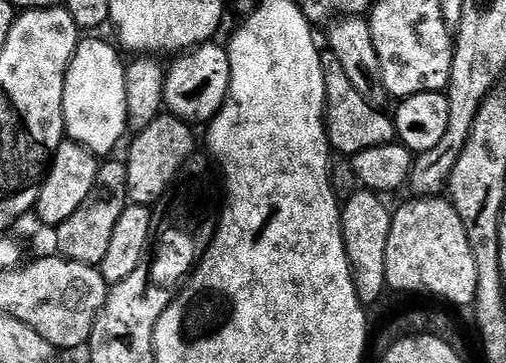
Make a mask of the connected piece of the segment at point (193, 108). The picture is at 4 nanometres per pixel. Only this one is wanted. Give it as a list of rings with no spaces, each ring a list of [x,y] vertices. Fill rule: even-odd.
[[[207,43],[181,54],[175,61],[163,82],[165,108],[187,123],[213,121],[230,94],[229,52],[218,43]]]

